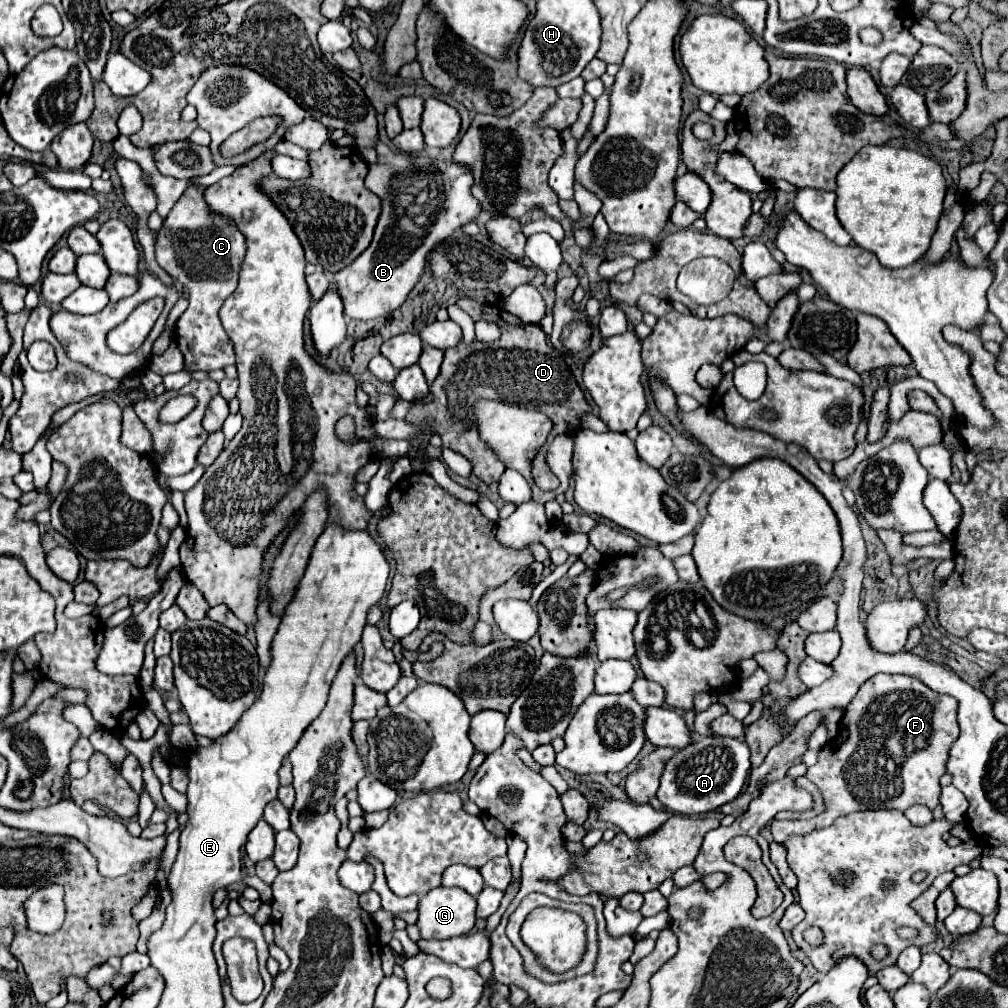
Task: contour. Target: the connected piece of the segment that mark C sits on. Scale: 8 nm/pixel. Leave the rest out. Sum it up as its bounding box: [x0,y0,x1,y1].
[156,182,246,370]

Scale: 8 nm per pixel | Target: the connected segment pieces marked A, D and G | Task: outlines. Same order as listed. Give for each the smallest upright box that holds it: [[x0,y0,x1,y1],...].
[[660,736,750,816],[372,298,590,484],[418,888,476,938]]

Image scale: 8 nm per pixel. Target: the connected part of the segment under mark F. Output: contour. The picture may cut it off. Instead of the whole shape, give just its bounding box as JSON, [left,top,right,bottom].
[772,674,958,842]

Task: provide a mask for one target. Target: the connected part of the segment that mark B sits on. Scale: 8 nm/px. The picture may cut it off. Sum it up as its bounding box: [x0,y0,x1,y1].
[336,140,480,320]

